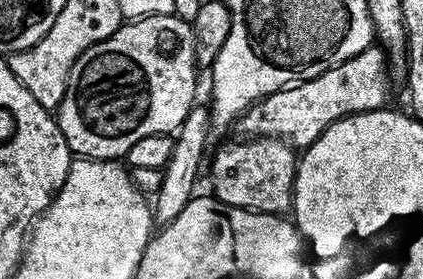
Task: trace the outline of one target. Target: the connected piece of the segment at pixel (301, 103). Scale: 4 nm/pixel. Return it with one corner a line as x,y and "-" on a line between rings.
372,44
361,52
357,52
357,56
321,72
321,76
313,76
313,80
286,86
283,90
278,90
262,98
260,102
254,102
245,113
239,115
237,127
239,126
240,132
243,133
240,135
246,136
248,139
277,138
292,148
306,148
313,144
313,140
317,140
317,136
321,132
325,132
325,128
329,128
329,124
333,124
345,116
384,109
388,105
387,97
391,94
391,82
393,83
393,78
389,73
387,55
379,49
378,45

